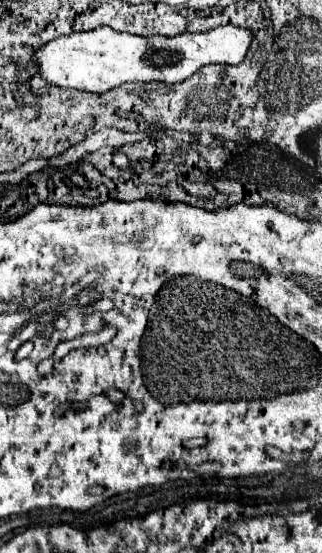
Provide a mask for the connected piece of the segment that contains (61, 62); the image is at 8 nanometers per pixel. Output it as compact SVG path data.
M218 25L200 33L180 33L174 37L140 37L130 33L118 33L110 27L98 27L94 31L72 33L68 37L60 37L38 49L36 61L42 77L58 87L80 89L90 93L104 93L116 85L138 81L162 81L162 83L182 83L186 77L194 75L200 67L210 63L240 63L250 43L254 41L254 33L236 25Z

